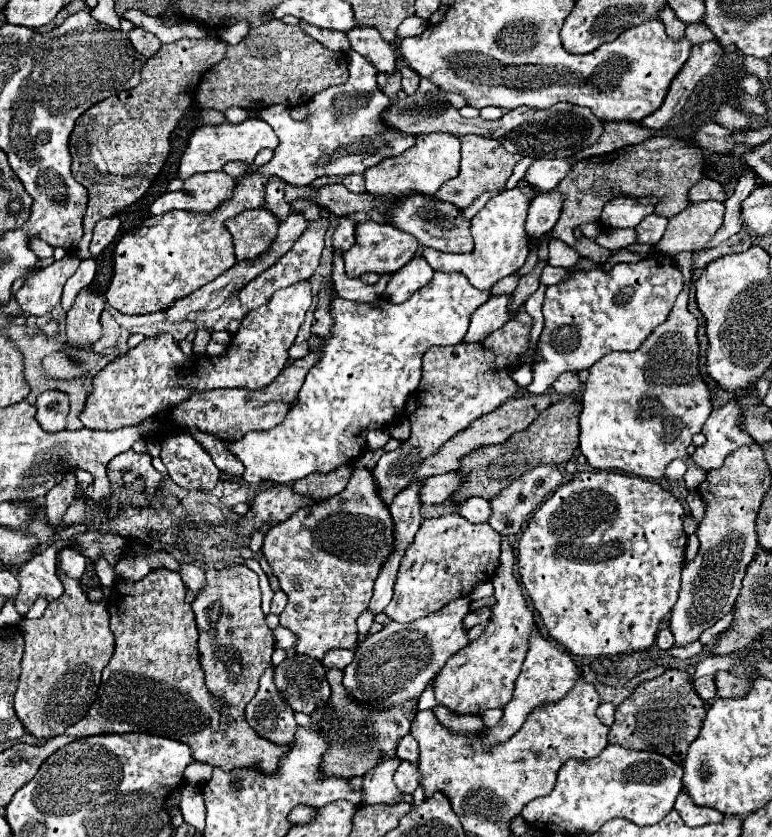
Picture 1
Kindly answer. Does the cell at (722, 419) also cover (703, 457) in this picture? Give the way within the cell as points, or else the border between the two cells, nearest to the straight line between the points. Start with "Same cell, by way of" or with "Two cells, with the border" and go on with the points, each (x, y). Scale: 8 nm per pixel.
Same cell, by way of (712, 432), (705, 457)

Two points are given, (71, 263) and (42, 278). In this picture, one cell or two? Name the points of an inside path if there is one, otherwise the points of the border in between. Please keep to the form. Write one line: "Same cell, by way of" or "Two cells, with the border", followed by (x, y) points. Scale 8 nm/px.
Same cell, by way of (59, 264)

